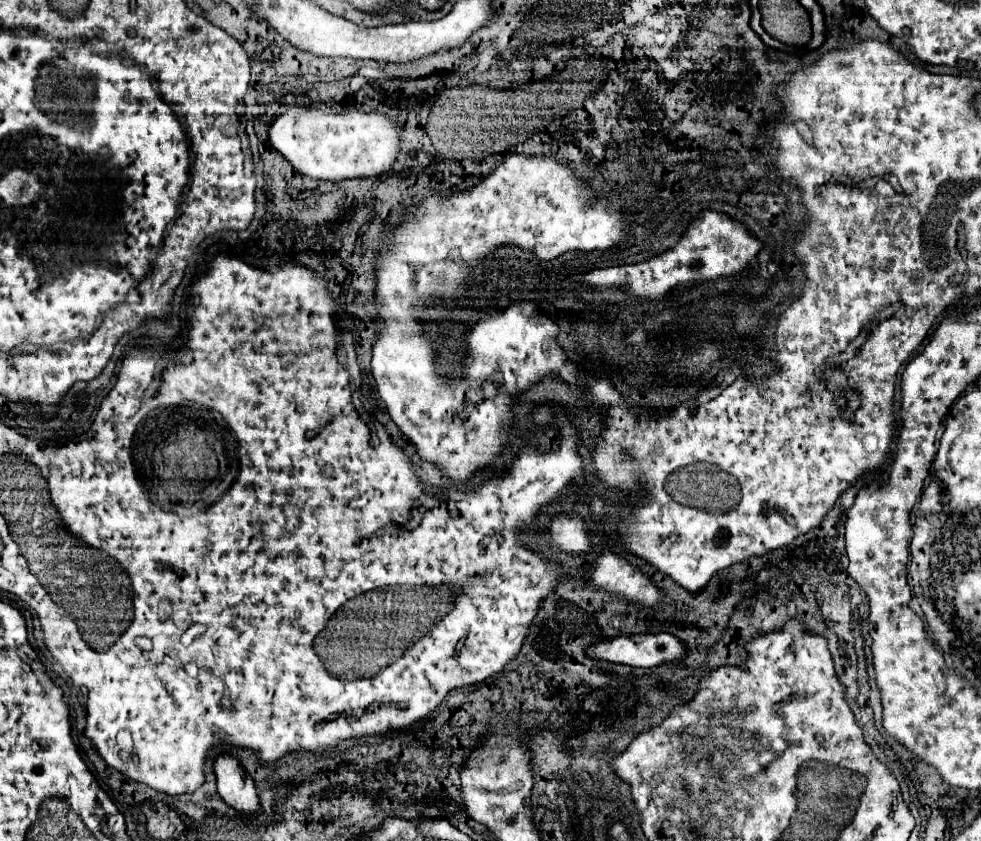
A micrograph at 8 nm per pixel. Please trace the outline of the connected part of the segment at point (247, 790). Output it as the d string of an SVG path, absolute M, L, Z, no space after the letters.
M219 756L215 760L217 790L227 806L243 816L259 816L263 812L257 790L249 776L243 776L239 760L233 756Z

